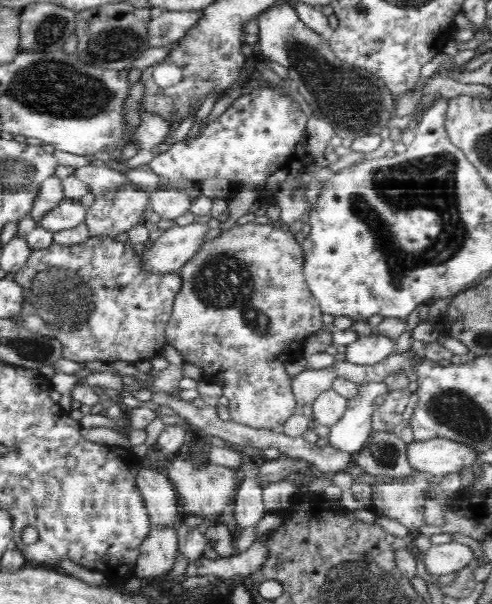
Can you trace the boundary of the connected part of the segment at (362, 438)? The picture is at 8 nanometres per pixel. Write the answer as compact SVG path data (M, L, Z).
M357 382L356 386L357 394L349 399L347 412L328 435L329 442L350 453L367 446L369 436L374 433L374 413L378 408L375 400L389 393L382 382Z

